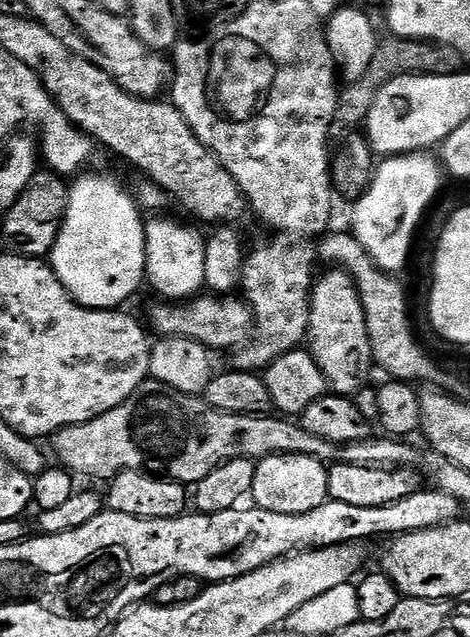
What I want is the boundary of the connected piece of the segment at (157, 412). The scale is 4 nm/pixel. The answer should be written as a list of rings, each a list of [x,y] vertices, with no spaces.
[[[148,378],[144,384],[136,390],[127,401],[122,404],[119,408],[109,410],[109,414],[104,416],[98,416],[95,420],[90,420],[87,424],[78,424],[72,428],[64,428],[62,432],[56,432],[53,437],[53,443],[55,443],[55,452],[60,456],[62,463],[66,465],[72,473],[78,474],[80,477],[83,476],[96,476],[97,479],[103,480],[102,482],[110,481],[111,477],[128,468],[129,470],[137,470],[138,472],[150,472],[153,476],[161,476],[168,480],[178,480],[180,484],[188,486],[194,486],[199,481],[204,480],[213,469],[219,464],[225,463],[226,460],[254,460],[256,462],[263,459],[265,456],[288,456],[289,454],[301,454],[302,456],[316,456],[318,460],[324,462],[335,462],[342,461],[344,464],[361,464],[363,466],[373,466],[374,468],[380,466],[411,466],[416,462],[419,452],[415,448],[410,448],[410,443],[404,442],[399,438],[382,438],[383,440],[374,440],[374,438],[368,438],[365,440],[358,440],[352,444],[340,445],[329,442],[325,438],[320,436],[314,436],[309,434],[309,430],[303,428],[302,423],[296,422],[291,418],[284,418],[278,414],[264,414],[262,416],[242,416],[241,414],[229,414],[228,412],[222,412],[217,410],[213,406],[209,406],[206,399],[200,398],[199,396],[187,396],[183,392],[178,392],[175,388],[168,388],[167,385],[156,380],[154,378]]]

